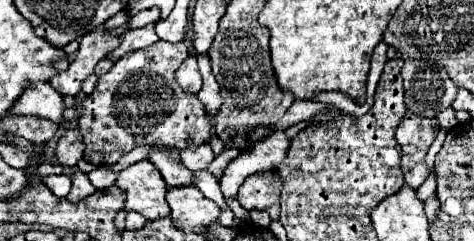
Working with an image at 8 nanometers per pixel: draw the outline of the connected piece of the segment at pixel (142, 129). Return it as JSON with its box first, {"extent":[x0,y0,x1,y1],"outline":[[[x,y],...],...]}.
{"extent":[78,42,210,168],"outline":[[[156,42],[150,48],[128,52],[108,74],[104,74],[94,92],[78,106],[78,128],[84,136],[84,158],[92,164],[110,168],[120,156],[144,140],[160,140],[160,146],[190,148],[210,142],[210,124],[202,102],[194,94],[182,92],[174,78],[188,52],[182,42]]]}

